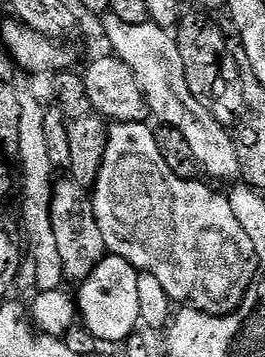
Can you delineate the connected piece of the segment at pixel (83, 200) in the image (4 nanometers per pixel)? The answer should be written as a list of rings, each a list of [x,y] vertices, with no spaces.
[[[70,179],[56,180],[51,191],[51,218],[57,252],[61,255],[61,267],[65,267],[65,278],[68,282],[81,283],[95,270],[97,263],[108,256],[88,190]]]

